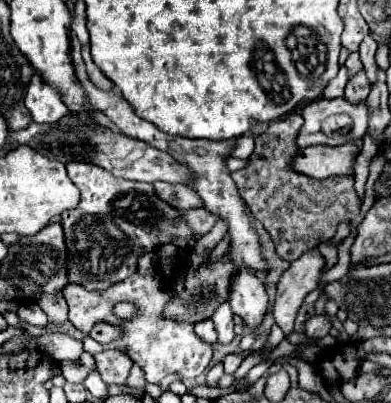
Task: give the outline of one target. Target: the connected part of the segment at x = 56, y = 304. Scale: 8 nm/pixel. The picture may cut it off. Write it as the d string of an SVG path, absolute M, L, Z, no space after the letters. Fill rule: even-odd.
M58 293L58 295L42 295L40 299L34 299L34 301L48 315L48 321L56 321L56 323L66 321L66 317L68 317L68 305L66 305L62 293Z

